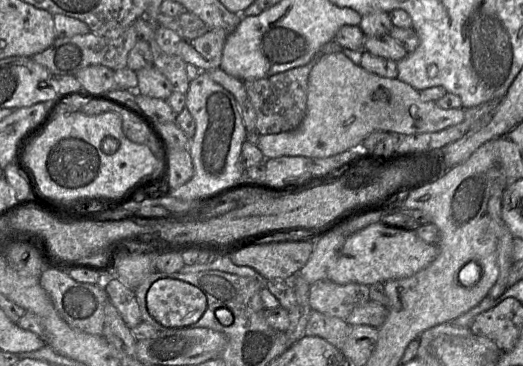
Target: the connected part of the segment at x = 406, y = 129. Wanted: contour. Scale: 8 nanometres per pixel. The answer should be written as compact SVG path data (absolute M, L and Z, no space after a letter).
M342 52L324 55L314 65L308 77L307 105L300 125L290 131L257 135L257 146L265 158L303 156L325 158L349 149L361 147L362 141L374 131L397 133L400 136L438 132L457 125L464 119L464 109L442 109L433 101L423 101L420 92L397 78L390 79L366 71Z

